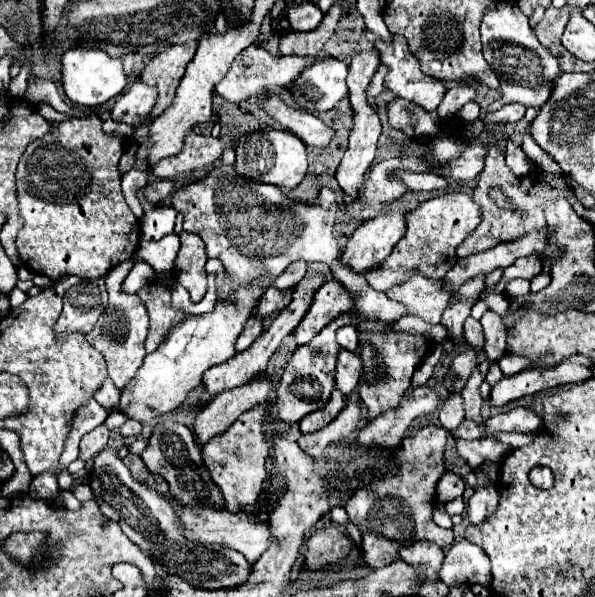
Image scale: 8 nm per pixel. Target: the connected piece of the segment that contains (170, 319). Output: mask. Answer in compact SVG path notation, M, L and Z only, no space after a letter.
M150 283L138 291L138 297L144 301L144 307L150 315L150 333L146 339L146 351L152 353L164 341L172 325L186 321L190 315L172 307L172 291L166 285Z

